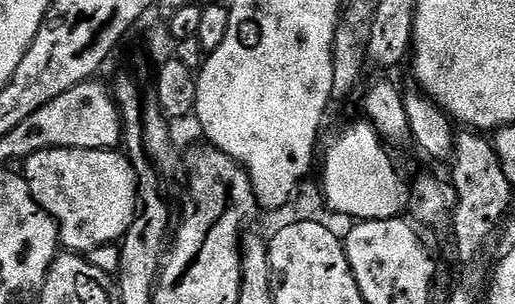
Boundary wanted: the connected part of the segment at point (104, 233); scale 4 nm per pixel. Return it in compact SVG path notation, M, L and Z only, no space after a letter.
M50 148L28 156L22 168L27 191L59 225L58 243L66 251L85 254L102 244L122 241L131 229L140 207L139 175L122 151Z

